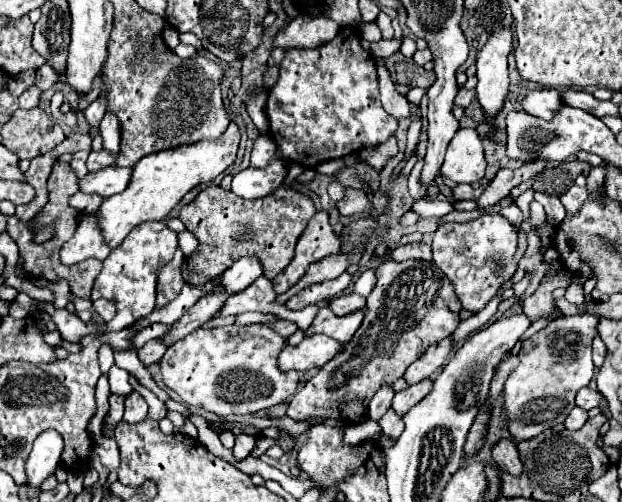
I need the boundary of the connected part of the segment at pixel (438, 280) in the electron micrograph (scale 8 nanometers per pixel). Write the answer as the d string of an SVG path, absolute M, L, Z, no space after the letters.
M405 260L405 262L381 262L377 266L377 286L367 298L367 310L365 310L365 320L361 328L355 332L353 340L345 344L343 352L337 354L337 358L329 360L315 378L311 378L301 392L297 392L291 402L287 416L293 420L305 420L311 416L317 418L335 418L341 422L353 422L353 420L365 420L367 418L367 404L369 398L377 392L379 386L383 384L393 384L399 376L405 374L407 366L419 358L431 344L439 342L441 338L449 336L455 332L459 326L459 312L461 312L461 302L453 292L453 284L433 262L425 260Z

